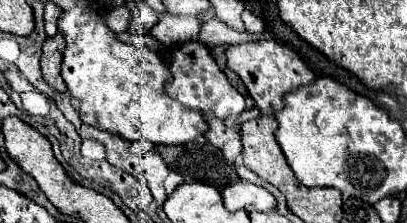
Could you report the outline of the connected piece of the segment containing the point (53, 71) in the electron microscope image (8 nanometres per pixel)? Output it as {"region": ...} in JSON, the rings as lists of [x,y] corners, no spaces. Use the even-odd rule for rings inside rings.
{"region":[[[57,33],[55,37],[45,39],[43,43],[43,57],[41,57],[41,69],[45,81],[59,93],[67,93],[67,85],[61,77],[61,61],[65,51],[65,37]]]}

